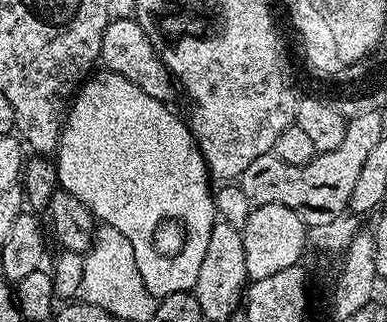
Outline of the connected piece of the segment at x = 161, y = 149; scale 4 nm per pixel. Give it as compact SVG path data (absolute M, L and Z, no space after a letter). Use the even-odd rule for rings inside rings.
M110 71L102 72L96 72L94 76L83 82L68 108L67 119L63 122L63 133L59 137L57 150L57 168L62 192L72 193L77 199L81 199L83 206L102 224L117 227L117 231L121 231L121 235L125 235L125 239L129 239L129 243L133 243L137 271L141 271L141 279L145 283L145 287L156 299L168 297L170 293L194 290L197 283L197 271L201 271L201 259L205 259L205 247L209 245L211 228L214 227L217 220L213 185L209 180L207 165L203 162L199 144L195 142L195 134L191 132L190 124L184 118L182 121L170 109L170 104L159 101L153 95L141 91L141 87L137 87L137 83L129 83L129 79L125 79L121 75Z

